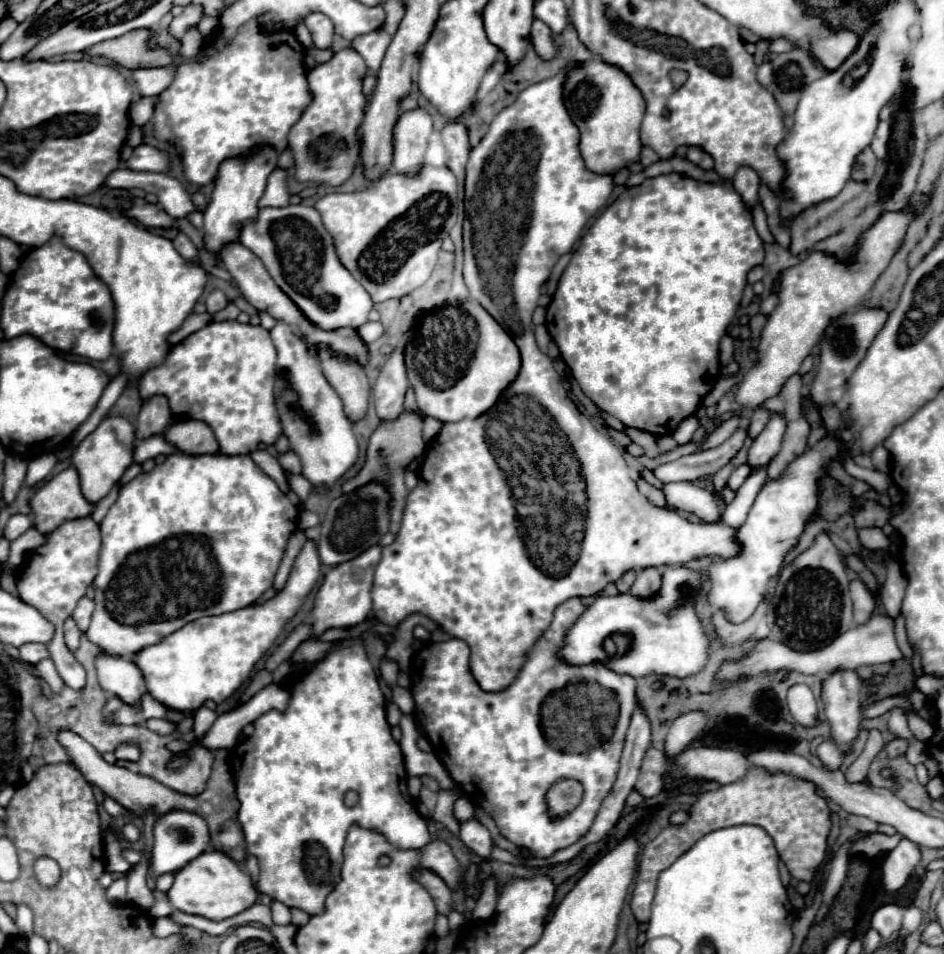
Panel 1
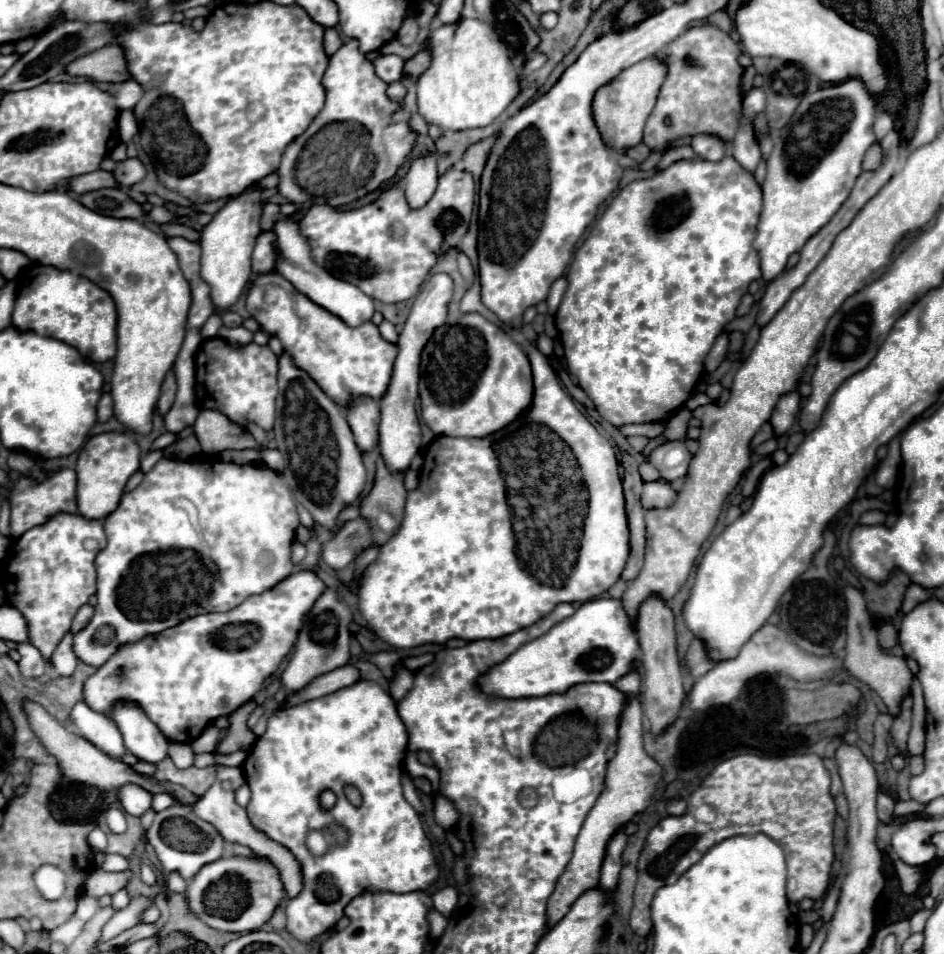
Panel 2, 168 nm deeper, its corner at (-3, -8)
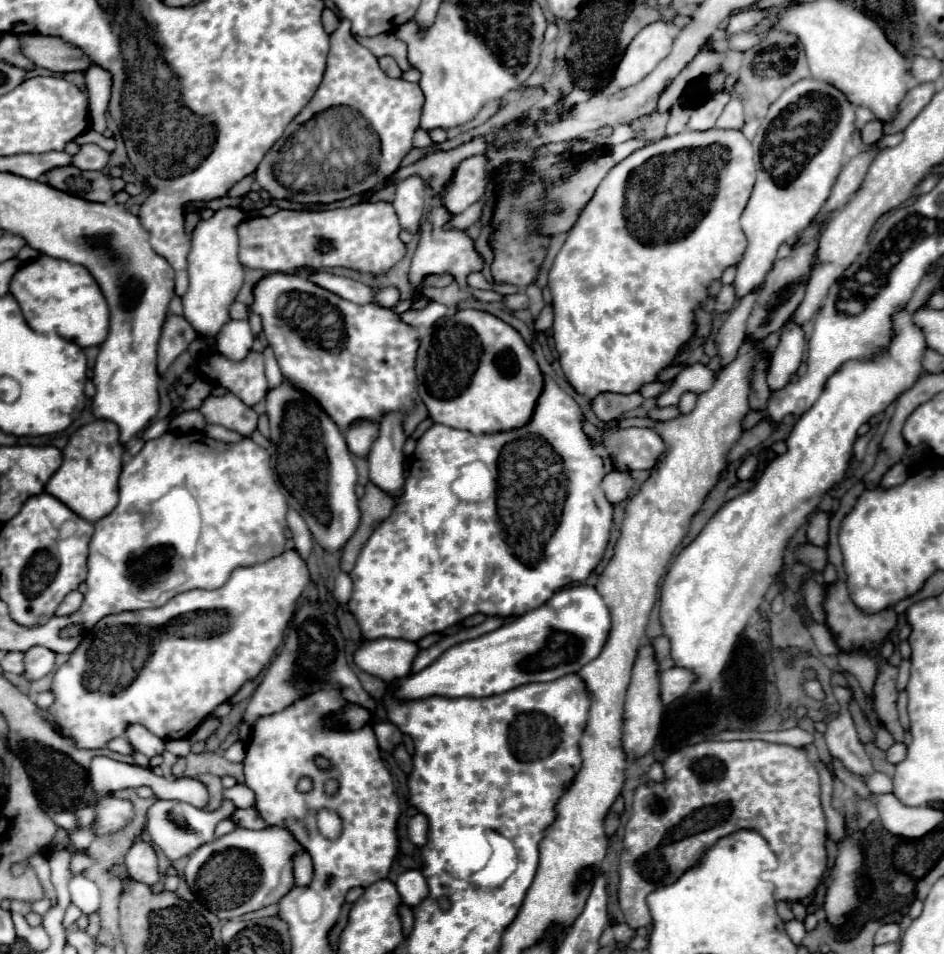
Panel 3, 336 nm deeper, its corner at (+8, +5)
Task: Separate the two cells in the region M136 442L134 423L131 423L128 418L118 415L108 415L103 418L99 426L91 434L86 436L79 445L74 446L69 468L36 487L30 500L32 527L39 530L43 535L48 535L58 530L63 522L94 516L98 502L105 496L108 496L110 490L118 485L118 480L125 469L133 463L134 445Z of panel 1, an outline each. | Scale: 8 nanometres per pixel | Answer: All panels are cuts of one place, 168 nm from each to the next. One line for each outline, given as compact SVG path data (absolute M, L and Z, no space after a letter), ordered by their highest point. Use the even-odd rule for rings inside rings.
M108 415L79 445L74 446L70 464L77 470L83 496L91 504L97 506L98 502L118 485L118 480L125 469L133 463L136 442L134 423L124 416Z
M72 465L54 478L49 478L36 487L30 503L32 507L32 527L39 530L43 535L55 532L63 522L94 516L97 507L83 496L78 472Z

